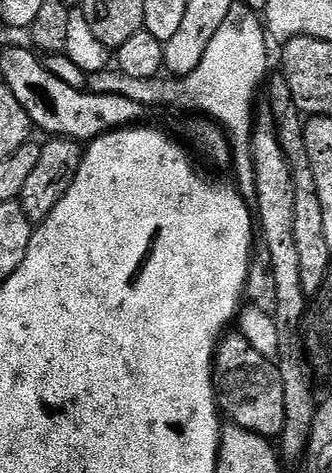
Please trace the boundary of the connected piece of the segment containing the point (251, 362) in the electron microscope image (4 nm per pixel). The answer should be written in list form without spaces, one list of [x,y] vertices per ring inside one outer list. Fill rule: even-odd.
[[[231,331],[220,340],[215,351],[215,387],[220,410],[230,424],[245,427],[268,439],[278,438],[285,427],[285,391],[279,366],[250,345],[249,339]]]

